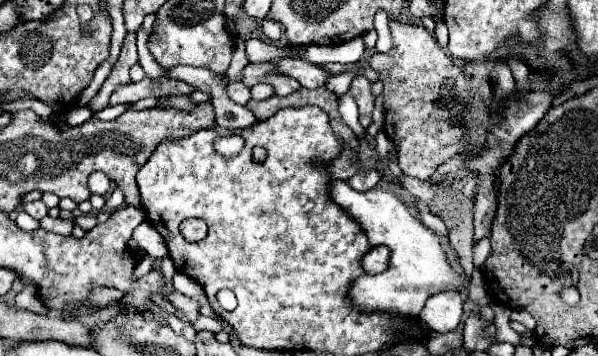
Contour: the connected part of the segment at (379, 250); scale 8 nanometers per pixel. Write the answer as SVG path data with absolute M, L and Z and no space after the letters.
M374 247L370 253L364 255L362 261L364 261L362 267L364 267L366 273L370 273L370 275L378 275L378 273L386 271L388 261L390 261L390 251L388 251L386 247Z

